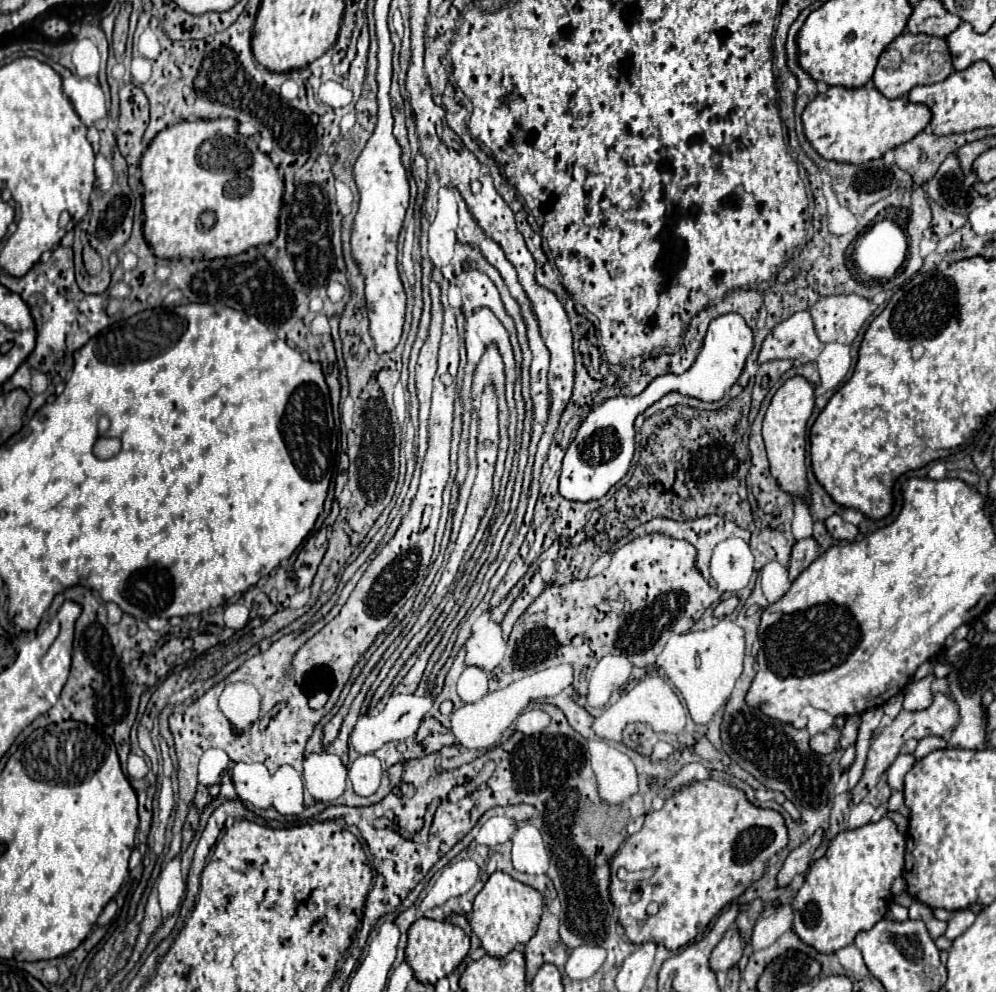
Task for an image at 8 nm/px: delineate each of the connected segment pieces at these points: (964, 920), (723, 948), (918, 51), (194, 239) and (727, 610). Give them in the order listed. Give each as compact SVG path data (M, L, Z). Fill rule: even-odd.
M965 909L965 911L957 911L955 917L953 917L953 919L949 921L949 925L947 925L945 937L949 937L951 941L957 939L959 935L963 935L963 933L971 927L973 921L975 921L975 913L973 913L973 911L969 911L969 909Z
M731 927L725 931L723 939L715 945L711 957L709 957L709 967L717 973L717 971L727 971L729 967L733 967L739 959L741 959L741 937L737 927Z
M901 33L881 53L879 63L875 67L875 73L873 73L873 85L885 97L897 99L897 97L907 95L917 85L929 85L929 83L937 83L937 81L947 79L951 71L953 71L953 65L951 65L951 55L947 51L945 39L933 37L933 35Z
M197 119L197 121L181 121L177 125L171 125L155 135L155 139L145 149L139 169L141 169L141 183L143 183L143 235L147 243L151 245L153 253L161 259L177 259L177 257L189 257L189 259L215 259L215 257L233 257L241 251L247 251L249 247L271 243L277 237L277 219L281 211L281 195L283 195L283 177L279 175L277 167L271 163L271 159L257 149L257 137L249 139L237 133L233 119Z
M731 595L731 597L727 597L727 599L723 599L717 607L715 607L715 617L725 617L725 615L731 615L733 613L733 609L737 607L737 603L739 603L739 599L735 597L735 595Z

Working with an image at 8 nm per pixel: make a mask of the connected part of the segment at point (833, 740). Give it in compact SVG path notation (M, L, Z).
M831 727L819 735L813 735L809 739L809 747L819 755L827 755L827 753L835 751L839 747L839 731L835 727Z

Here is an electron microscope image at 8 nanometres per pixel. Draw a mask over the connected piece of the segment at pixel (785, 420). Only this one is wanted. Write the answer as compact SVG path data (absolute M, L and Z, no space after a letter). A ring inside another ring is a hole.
M801 375L789 377L773 395L769 409L763 419L763 439L771 463L773 477L789 491L791 495L801 495L807 499L805 487L805 435L807 435L807 421L815 407L815 387Z

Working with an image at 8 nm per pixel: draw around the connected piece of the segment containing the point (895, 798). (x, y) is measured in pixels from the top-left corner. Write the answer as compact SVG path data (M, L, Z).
M893 791L891 799L889 799L889 803L887 803L887 809L899 811L901 815L909 815L909 809L907 809L907 805L905 805L905 801L903 801L903 793L899 793L899 791Z

